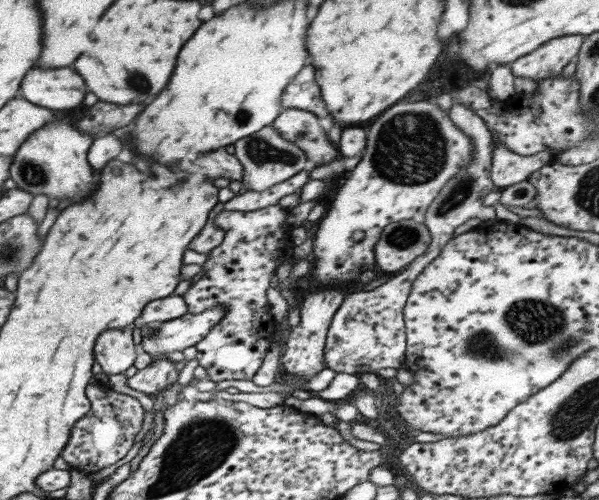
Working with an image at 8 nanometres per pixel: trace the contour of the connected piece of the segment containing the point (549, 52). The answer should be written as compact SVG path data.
M562 35L542 43L540 47L510 63L514 77L540 81L556 77L562 68L578 53L582 35Z

